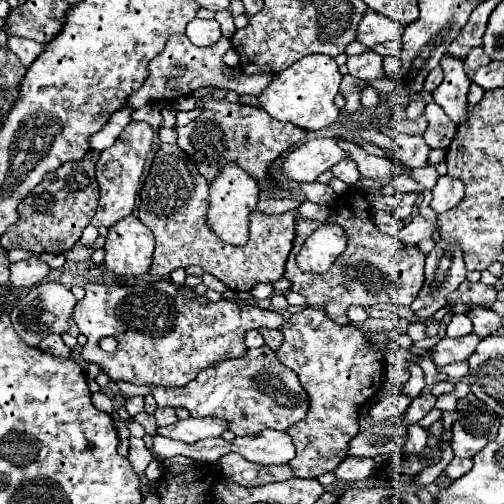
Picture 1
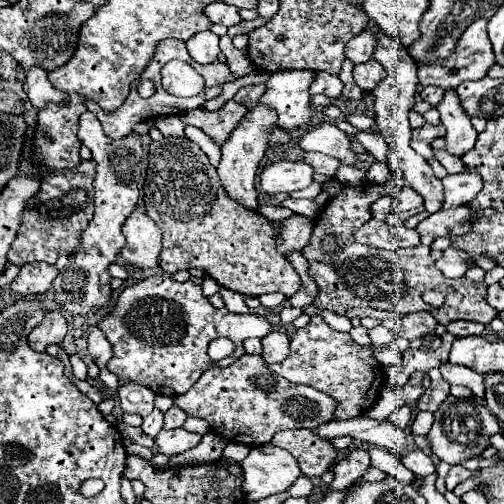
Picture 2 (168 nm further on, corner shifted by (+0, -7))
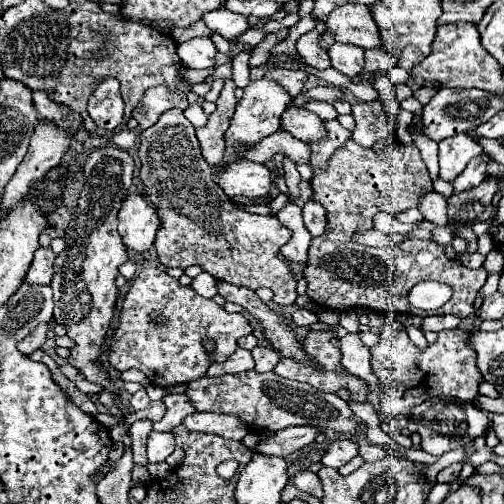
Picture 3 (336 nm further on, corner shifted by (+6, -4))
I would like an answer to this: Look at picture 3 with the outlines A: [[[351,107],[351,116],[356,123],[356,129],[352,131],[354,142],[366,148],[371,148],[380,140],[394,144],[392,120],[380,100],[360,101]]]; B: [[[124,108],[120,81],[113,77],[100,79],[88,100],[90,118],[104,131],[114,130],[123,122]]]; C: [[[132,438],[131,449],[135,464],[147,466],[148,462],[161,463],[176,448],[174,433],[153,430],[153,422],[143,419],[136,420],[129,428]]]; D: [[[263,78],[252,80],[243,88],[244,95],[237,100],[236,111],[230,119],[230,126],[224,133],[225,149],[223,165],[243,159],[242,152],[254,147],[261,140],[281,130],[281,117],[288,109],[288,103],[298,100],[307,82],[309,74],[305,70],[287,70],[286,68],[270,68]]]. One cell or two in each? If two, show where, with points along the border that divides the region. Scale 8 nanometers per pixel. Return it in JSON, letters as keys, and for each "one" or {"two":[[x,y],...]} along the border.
{"A":"one","B":"one","C":{"two":[[152,428],[145,442],[146,457],[149,461]]},"D":{"two":[[263,77],[276,81],[293,99]]}}

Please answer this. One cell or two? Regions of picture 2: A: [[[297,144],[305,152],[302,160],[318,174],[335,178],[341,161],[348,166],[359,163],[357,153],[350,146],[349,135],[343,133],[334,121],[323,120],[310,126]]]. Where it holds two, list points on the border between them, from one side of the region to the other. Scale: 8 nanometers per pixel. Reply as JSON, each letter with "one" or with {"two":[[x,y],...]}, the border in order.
{"A":{"two":[[305,152],[316,151],[335,157],[339,162]]}}

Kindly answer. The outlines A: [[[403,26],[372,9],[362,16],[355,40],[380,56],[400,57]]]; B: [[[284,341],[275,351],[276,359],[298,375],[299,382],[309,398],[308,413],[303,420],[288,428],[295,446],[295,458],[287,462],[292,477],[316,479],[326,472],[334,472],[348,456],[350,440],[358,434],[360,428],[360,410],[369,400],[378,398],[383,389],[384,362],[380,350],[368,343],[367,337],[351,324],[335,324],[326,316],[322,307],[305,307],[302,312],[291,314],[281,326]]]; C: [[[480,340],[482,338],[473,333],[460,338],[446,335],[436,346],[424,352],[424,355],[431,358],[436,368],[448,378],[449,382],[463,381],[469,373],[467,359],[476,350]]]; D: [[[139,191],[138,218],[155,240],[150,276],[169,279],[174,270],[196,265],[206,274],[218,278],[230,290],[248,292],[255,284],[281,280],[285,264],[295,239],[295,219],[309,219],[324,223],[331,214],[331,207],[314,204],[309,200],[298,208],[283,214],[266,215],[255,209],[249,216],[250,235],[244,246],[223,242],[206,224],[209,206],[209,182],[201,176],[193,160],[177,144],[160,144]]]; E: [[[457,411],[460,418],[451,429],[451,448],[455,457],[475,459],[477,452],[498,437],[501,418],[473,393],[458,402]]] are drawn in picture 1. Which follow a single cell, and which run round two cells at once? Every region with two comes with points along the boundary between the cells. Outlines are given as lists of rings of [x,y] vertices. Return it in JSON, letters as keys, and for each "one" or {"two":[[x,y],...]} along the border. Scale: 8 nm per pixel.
{"A":{"two":[[400,41],[393,39],[380,42],[371,49]]},"B":"one","C":{"two":[[466,360],[453,361],[439,369]]},"D":"one","E":"one"}

